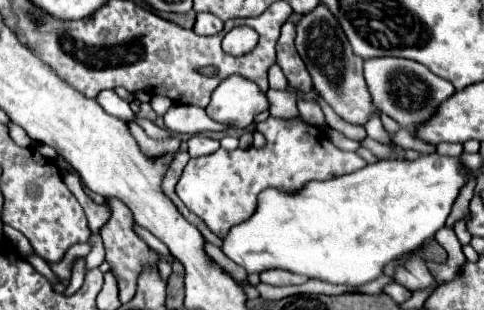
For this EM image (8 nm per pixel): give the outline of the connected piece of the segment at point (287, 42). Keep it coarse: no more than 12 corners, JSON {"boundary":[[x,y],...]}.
{"boundary":[[282,26],[276,64],[290,86],[306,94],[312,78],[294,48],[296,28]]}

